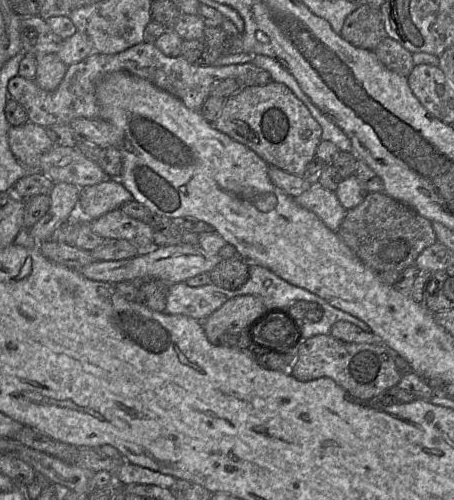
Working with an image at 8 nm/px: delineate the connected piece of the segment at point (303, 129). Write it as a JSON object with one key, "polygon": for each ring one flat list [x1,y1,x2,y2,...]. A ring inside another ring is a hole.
{"polygon":[[274,81,266,85,245,86,228,97,220,115,211,122,211,125,250,148,268,165,273,165,296,176,305,176,307,165,315,157,317,146,322,141,322,128,306,105,285,84]]}

